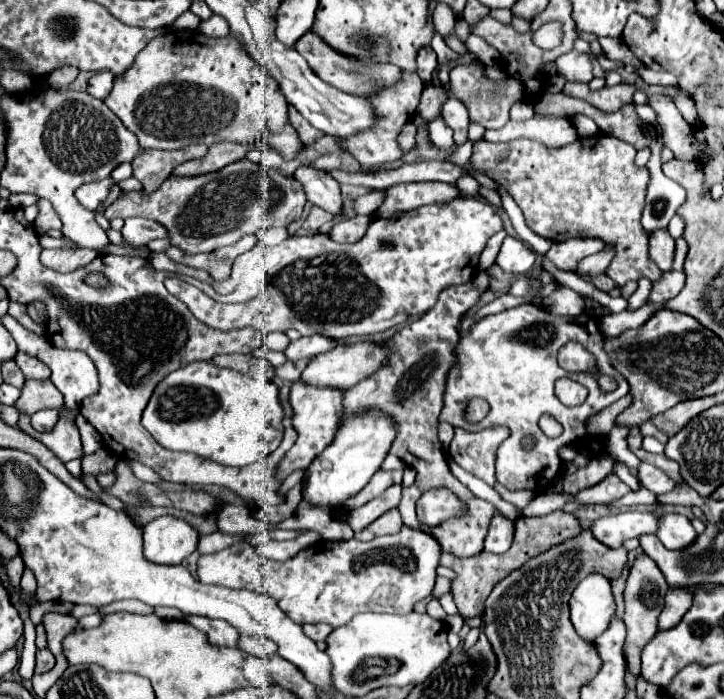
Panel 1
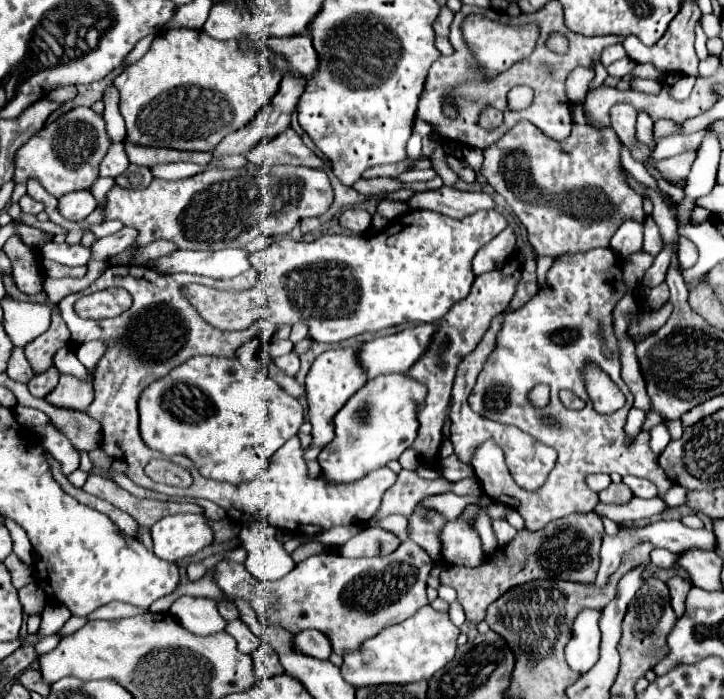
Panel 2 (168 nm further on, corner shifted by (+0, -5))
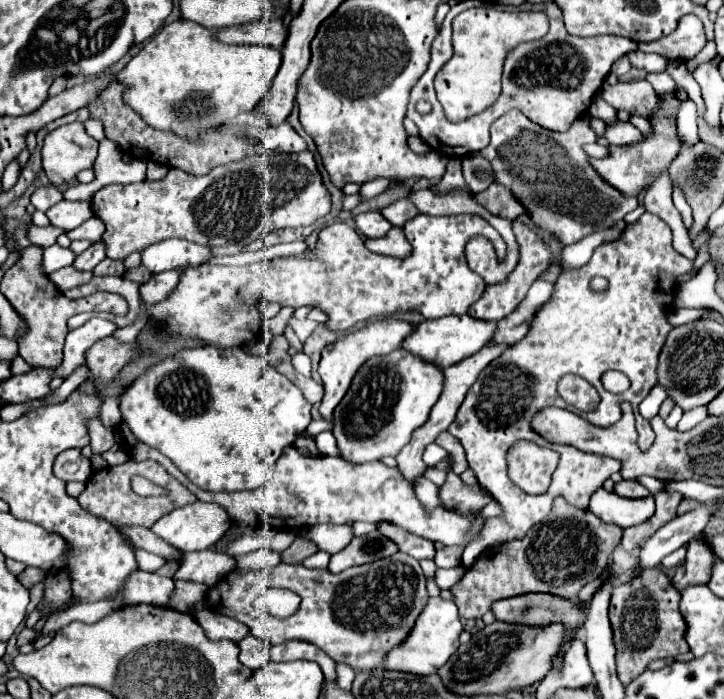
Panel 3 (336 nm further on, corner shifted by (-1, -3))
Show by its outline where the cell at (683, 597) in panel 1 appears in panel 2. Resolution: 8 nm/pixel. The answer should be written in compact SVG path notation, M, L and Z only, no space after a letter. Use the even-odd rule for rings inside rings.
M673 576L669 582L667 582L669 590L671 590L671 606L675 610L675 614L683 614L683 602L687 598L687 592L691 590L691 582L689 580L683 580L681 576Z

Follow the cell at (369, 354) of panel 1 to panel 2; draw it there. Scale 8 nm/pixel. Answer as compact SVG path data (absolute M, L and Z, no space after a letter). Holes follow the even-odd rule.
M419 324L405 328L399 334L375 338L361 348L361 362L367 370L367 378L379 374L407 372L431 346L435 336L435 324Z

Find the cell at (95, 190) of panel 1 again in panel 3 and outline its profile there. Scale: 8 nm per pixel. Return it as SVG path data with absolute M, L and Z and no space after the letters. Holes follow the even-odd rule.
M60 200L60 204L54 204L46 216L50 218L50 224L62 228L64 232L78 228L82 222L86 222L92 216L92 206L88 200L72 202L72 200Z

